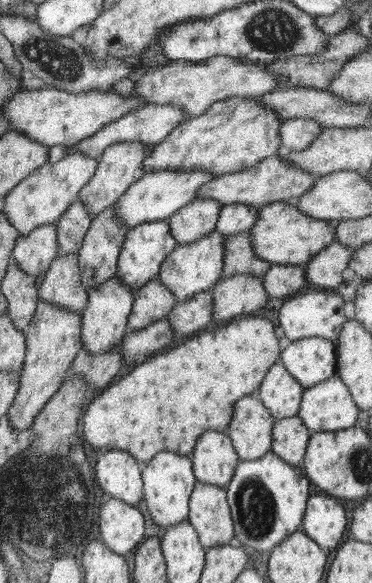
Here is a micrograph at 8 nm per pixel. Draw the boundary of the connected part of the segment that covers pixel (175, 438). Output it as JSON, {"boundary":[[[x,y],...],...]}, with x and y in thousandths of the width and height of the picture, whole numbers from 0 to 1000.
{"boundary":[[[699,544],[634,549],[581,568],[548,569],[484,593],[460,592],[441,607],[414,607],[384,623],[371,623],[349,642],[339,642],[309,659],[290,660],[253,681],[253,686],[245,686],[220,717],[223,753],[242,765],[269,770],[269,775],[282,772],[360,775],[360,782],[384,794],[409,789],[435,774],[505,780],[554,738],[613,741],[626,705],[634,703],[634,686],[694,672],[702,655],[747,617],[747,611],[753,597],[747,580],[737,573],[737,559],[723,547]]]}

